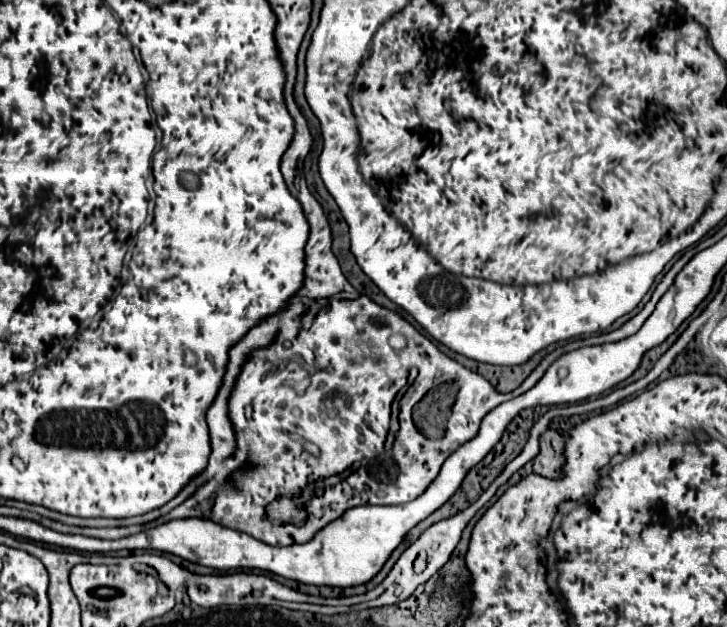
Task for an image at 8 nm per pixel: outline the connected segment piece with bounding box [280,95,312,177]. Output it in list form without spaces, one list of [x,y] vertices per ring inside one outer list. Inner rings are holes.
[[[286,95],[286,107],[288,107],[292,119],[294,119],[294,139],[290,141],[290,149],[287,149],[281,159],[280,170],[283,177],[286,175],[286,157],[288,157],[290,161],[294,160],[295,154],[297,159],[301,157],[305,158],[308,155],[308,151],[310,151],[310,145],[312,145],[312,135],[310,135],[310,131],[308,131],[306,119],[302,117],[302,113],[300,113],[298,107],[296,107],[296,103],[294,103],[288,95]]]

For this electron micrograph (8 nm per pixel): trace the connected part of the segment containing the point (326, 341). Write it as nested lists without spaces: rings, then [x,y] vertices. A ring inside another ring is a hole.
[[[692,253],[680,257],[670,267],[670,271],[658,283],[652,299],[644,305],[644,309],[638,315],[634,315],[632,319],[628,319],[620,329],[610,331],[610,333],[584,337],[584,339],[576,339],[576,341],[570,341],[564,347],[548,353],[540,361],[540,365],[524,379],[524,383],[510,393],[498,393],[482,375],[478,375],[478,373],[462,367],[454,359],[446,357],[440,349],[436,349],[436,345],[430,339],[426,339],[422,333],[418,333],[406,319],[402,319],[398,313],[394,313],[386,307],[380,307],[378,303],[368,299],[368,296],[356,295],[354,299],[332,297],[328,301],[328,305],[318,311],[318,315],[316,315],[311,328],[308,330],[308,342],[301,345],[302,350],[293,350],[292,343],[285,347],[282,341],[276,339],[270,345],[252,351],[246,359],[246,365],[242,365],[242,371],[240,371],[238,379],[234,381],[234,391],[230,393],[228,417],[230,417],[232,427],[236,429],[236,435],[240,435],[242,425],[250,425],[251,415],[251,426],[246,432],[248,448],[246,465],[248,467],[244,471],[235,470],[231,472],[230,477],[226,479],[226,483],[222,483],[222,487],[218,489],[218,521],[226,527],[238,527],[240,525],[240,521],[238,521],[238,503],[240,501],[238,499],[264,499],[264,497],[272,497],[272,495],[296,497],[296,495],[300,495],[300,491],[306,485],[312,491],[312,499],[308,501],[308,505],[302,505],[302,509],[308,509],[308,517],[304,521],[304,529],[308,529],[308,537],[312,537],[316,531],[320,531],[330,521],[338,519],[346,509],[352,509],[352,507],[358,507],[358,505],[402,505],[402,503],[414,501],[436,479],[436,475],[438,475],[442,463],[448,459],[448,455],[454,449],[458,449],[462,443],[470,441],[478,433],[482,417],[486,413],[490,413],[494,407],[498,407],[500,403],[510,401],[510,399],[526,393],[530,387],[534,387],[536,381],[546,373],[546,369],[554,363],[556,357],[560,357],[566,351],[578,349],[578,347],[602,345],[604,341],[610,343],[610,341],[620,341],[624,337],[634,335],[644,325],[644,321],[652,315],[658,299],[668,291],[668,287],[674,283],[674,277],[678,275],[678,271],[686,265],[686,261],[690,257],[692,257]],[[394,333],[400,333],[400,335],[406,337],[408,345],[404,349],[392,349],[390,347],[388,339]],[[291,356],[301,356],[301,360],[308,363],[314,371],[309,372],[297,361],[291,360]],[[412,367],[418,369],[418,377],[414,379],[414,383],[408,387],[408,391],[404,393],[404,397],[400,401],[400,413],[398,413],[398,425],[400,427],[398,427],[398,431],[394,431],[394,441],[388,447],[392,403],[394,403],[398,391],[408,383],[408,373],[410,373]],[[268,368],[275,369],[268,374]],[[448,381],[456,381],[460,391],[458,391],[458,399],[452,407],[452,415],[448,419],[446,435],[442,439],[438,439],[438,435],[442,435],[442,433],[436,433],[436,431],[430,439],[426,439],[422,435],[416,435],[416,427],[412,425],[412,407],[424,397],[424,393],[428,393],[430,389],[434,389],[442,383],[448,383]],[[282,431],[299,434],[304,439],[312,441],[318,447],[318,453],[314,455],[314,453],[306,451],[300,443],[284,435]],[[284,473],[286,475],[290,473],[290,481],[274,479],[276,475],[284,477]]]

